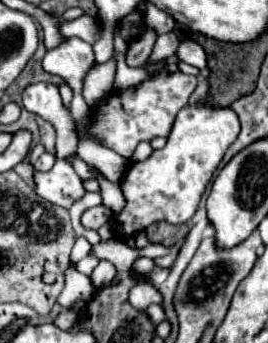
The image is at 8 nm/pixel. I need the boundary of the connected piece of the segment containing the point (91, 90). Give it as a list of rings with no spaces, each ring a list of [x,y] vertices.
[[[114,57],[104,65],[94,63],[90,67],[90,73],[86,75],[84,91],[82,91],[90,109],[96,109],[96,103],[102,101],[102,97],[108,97],[112,93],[114,73],[116,73],[116,59]]]

